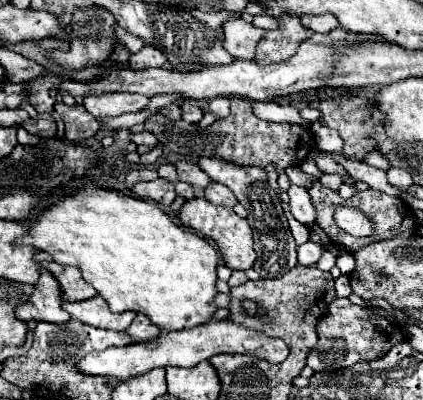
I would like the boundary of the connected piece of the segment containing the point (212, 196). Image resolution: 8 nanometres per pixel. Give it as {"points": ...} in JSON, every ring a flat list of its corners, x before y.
{"points":[[212,183,212,185,204,191,204,195,206,195,206,199,208,199,210,203,220,205,220,207,234,207,234,205,238,203,236,197,234,197,234,193,232,193,228,187,218,185,218,183]]}

